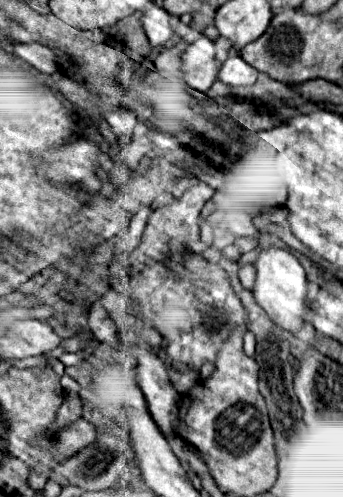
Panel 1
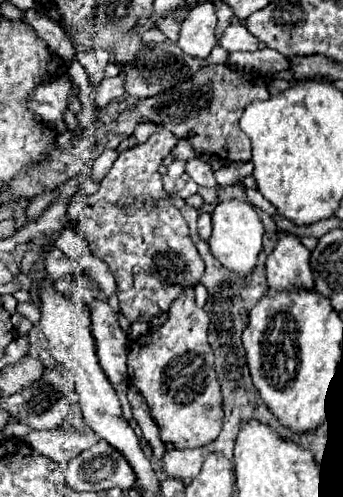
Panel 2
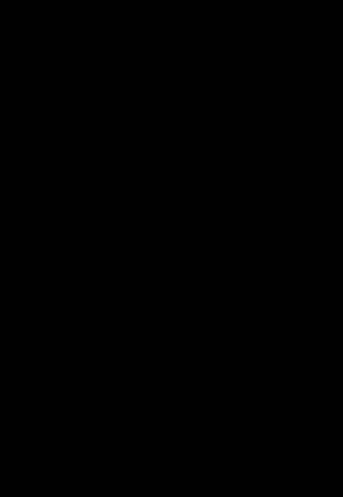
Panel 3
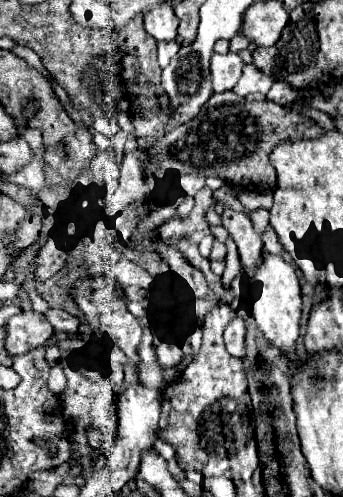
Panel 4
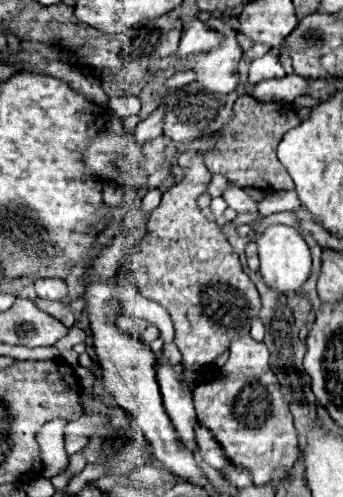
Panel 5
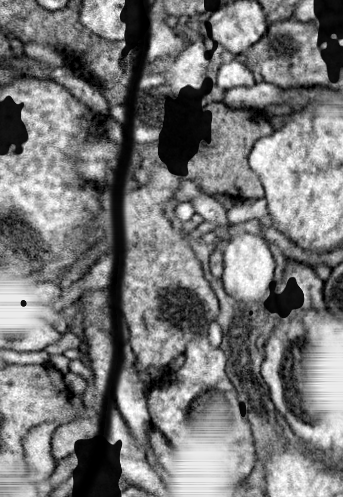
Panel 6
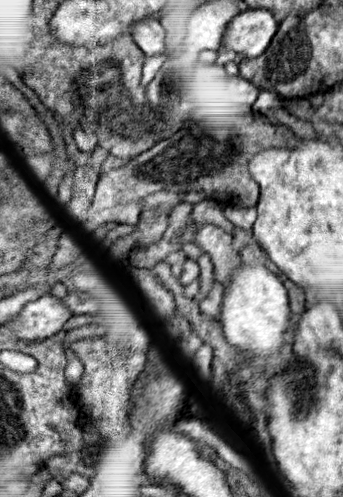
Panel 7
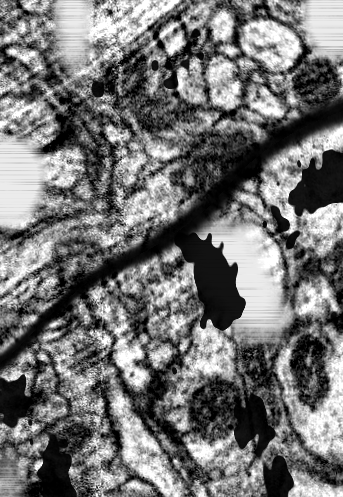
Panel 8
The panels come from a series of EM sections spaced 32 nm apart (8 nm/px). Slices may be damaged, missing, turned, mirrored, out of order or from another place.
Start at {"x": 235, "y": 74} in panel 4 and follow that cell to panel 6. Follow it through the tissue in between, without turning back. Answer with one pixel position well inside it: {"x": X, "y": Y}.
{"x": 187, "y": 76}

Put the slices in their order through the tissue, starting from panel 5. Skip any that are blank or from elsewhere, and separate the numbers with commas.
5, 6, 2, 1, 8, 7, 4

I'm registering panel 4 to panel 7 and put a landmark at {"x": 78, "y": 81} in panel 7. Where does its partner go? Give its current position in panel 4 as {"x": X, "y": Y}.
{"x": 96, "y": 67}

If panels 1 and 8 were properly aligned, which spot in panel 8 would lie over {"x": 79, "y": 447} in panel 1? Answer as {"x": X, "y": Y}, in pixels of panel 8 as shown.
{"x": 52, "y": 419}

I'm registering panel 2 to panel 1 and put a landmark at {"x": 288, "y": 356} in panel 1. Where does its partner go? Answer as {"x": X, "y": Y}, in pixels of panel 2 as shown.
{"x": 240, "y": 311}

